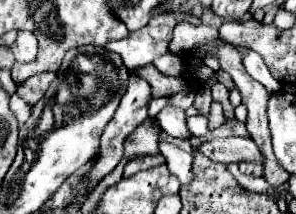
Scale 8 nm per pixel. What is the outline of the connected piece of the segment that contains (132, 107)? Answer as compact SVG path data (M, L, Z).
M130 74L128 90L124 92L124 96L122 96L122 100L120 100L120 106L118 106L114 118L112 118L112 120L106 124L106 128L104 128L102 142L100 142L100 158L98 158L96 166L94 166L92 172L90 172L90 190L94 188L94 184L96 184L98 180L102 180L108 172L112 172L112 170L116 168L116 164L124 158L124 142L126 142L126 138L132 134L132 130L148 118L148 102L150 102L150 98L152 98L152 94L150 94L150 84L148 84L144 78L140 78L140 76L136 76L136 74Z

